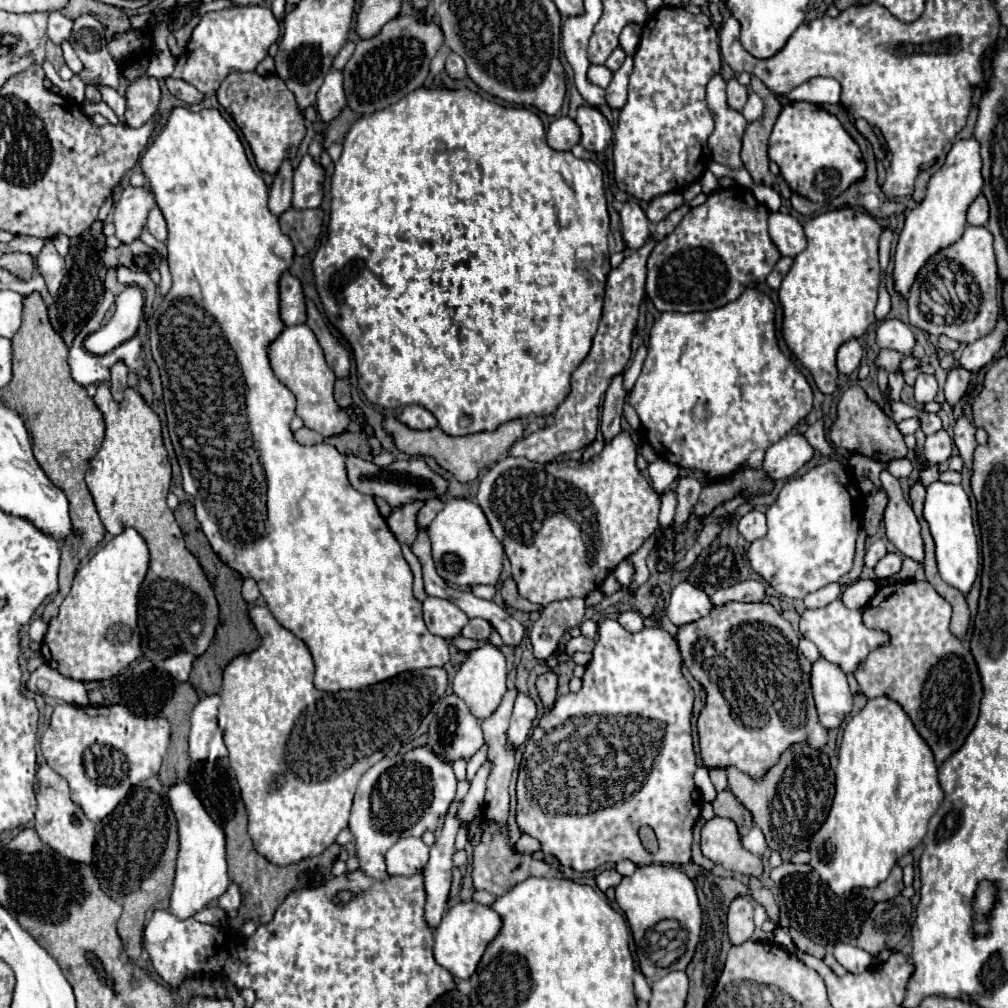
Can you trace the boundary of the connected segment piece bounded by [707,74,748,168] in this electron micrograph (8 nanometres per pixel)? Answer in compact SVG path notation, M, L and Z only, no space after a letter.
M721 74L713 76L707 84L707 106L715 120L715 130L709 136L709 148L715 162L729 164L731 168L741 168L743 162L739 158L739 152L748 123L741 112L729 108L725 86L727 84Z

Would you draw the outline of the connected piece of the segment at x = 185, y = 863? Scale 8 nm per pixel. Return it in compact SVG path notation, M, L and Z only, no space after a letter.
M179 782L167 788L167 796L175 812L175 818L179 822L179 842L181 842L179 858L177 858L177 874L175 874L167 910L179 920L187 920L197 912L201 912L203 908L207 908L211 902L219 900L219 896L227 892L231 884L227 876L227 862L225 862L225 834L205 812L203 804L193 794L187 782Z

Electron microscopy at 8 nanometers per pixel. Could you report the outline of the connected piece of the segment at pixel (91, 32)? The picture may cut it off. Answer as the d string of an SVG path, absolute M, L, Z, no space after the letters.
M79 16L73 20L73 32L71 32L71 46L77 52L79 60L85 64L85 70L79 74L87 84L107 84L111 88L119 86L119 66L115 64L113 56L107 52L105 42L105 28L103 24L93 16Z

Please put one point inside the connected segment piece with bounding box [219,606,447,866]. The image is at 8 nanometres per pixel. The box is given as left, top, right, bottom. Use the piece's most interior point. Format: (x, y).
(297, 753)

